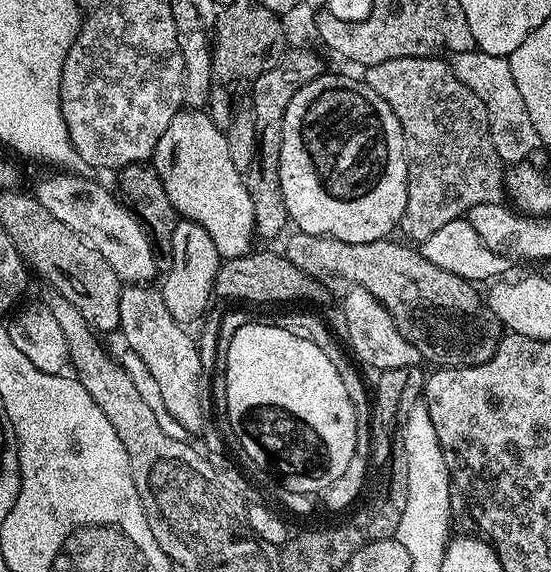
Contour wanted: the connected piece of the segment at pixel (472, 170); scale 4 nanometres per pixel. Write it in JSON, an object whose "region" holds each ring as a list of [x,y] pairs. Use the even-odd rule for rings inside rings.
{"region":[[[395,57],[363,71],[363,82],[391,105],[403,129],[409,184],[399,231],[417,245],[447,221],[468,216],[475,205],[500,203],[505,195],[506,168],[491,141],[487,109],[455,77],[452,66],[437,58],[441,57]]]}

